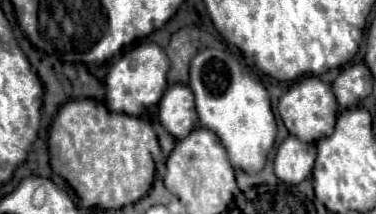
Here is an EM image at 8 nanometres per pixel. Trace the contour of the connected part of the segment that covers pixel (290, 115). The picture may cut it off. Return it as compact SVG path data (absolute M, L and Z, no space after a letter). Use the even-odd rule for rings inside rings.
M306 77L294 83L278 101L278 113L290 131L290 135L314 143L318 137L328 137L334 131L334 121L338 113L338 103L334 101L334 93L330 93L330 85L320 81L318 77Z

